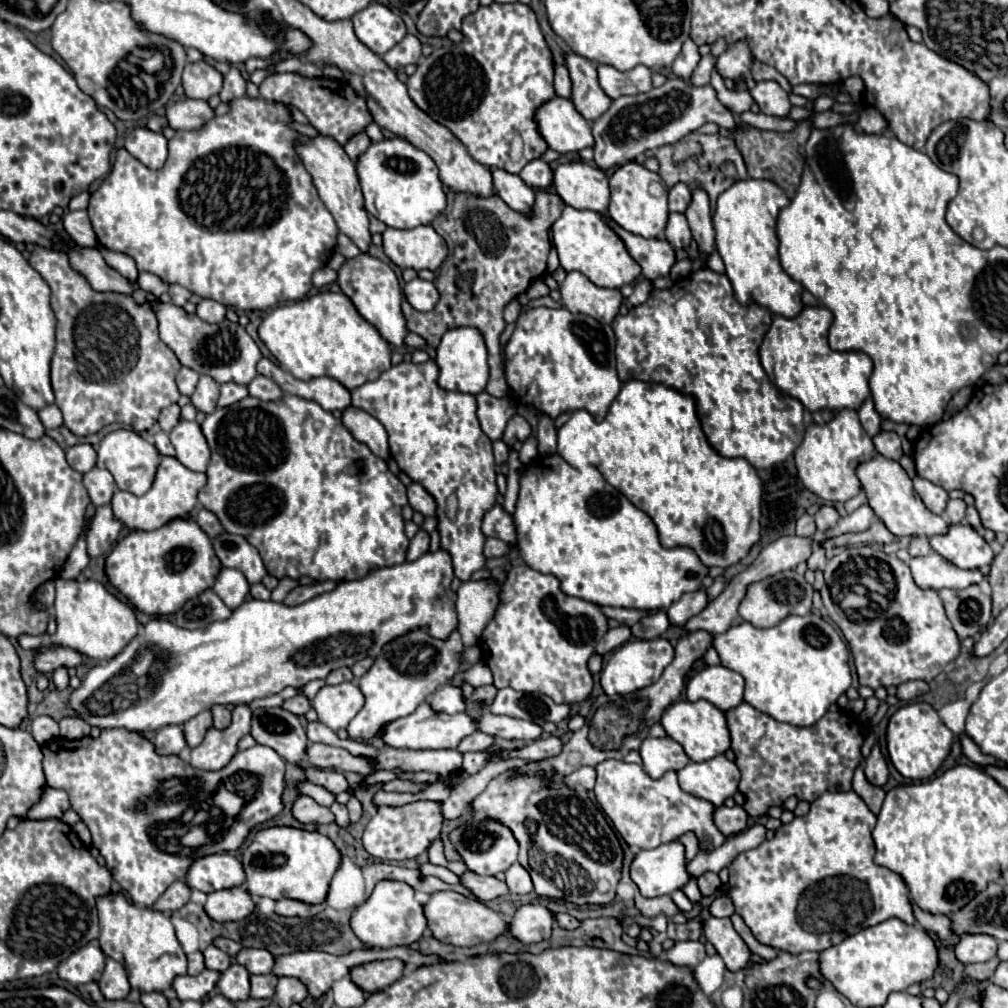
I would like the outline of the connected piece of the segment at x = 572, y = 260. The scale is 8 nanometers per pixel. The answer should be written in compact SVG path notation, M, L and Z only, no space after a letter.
M566 206L562 216L552 224L552 242L560 256L560 266L566 272L578 270L588 276L596 286L602 288L622 288L640 276L638 262L626 252L624 242L620 242L618 234L606 226L598 212L578 210Z

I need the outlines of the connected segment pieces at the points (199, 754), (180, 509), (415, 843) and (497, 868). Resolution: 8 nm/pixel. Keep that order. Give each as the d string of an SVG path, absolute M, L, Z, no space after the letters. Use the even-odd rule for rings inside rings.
M240 704L234 708L234 722L228 730L208 730L202 744L190 748L188 764L198 770L220 770L224 768L232 756L236 754L238 740L250 732L252 712L248 704Z
M164 456L160 466L158 466L158 472L156 472L154 486L144 496L134 496L130 492L116 492L112 496L112 508L116 510L116 518L120 518L128 528L132 528L132 530L156 530L174 518L186 518L194 510L194 506L198 502L198 490L204 484L206 484L204 472L188 470L176 458Z
M416 800L404 806L378 806L378 812L368 822L364 830L364 848L368 854L380 860L410 860L428 850L428 846L438 838L442 828L442 812L440 802L432 800Z
M474 818L474 820L454 828L450 832L450 842L452 842L454 850L462 856L466 868L476 872L476 874L482 874L482 876L494 876L498 872L508 870L508 866L512 866L516 862L516 856L518 856L518 842L516 842L514 834L510 832L510 828L506 828L498 820ZM486 838L492 838L492 842L482 850L482 844L486 842Z

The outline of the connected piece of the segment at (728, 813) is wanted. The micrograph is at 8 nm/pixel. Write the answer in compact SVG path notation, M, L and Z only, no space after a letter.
M720 806L720 808L714 808L712 820L714 820L716 828L724 836L738 834L738 832L742 832L748 826L748 822L746 822L748 820L748 814L746 814L746 810L742 806L734 806L734 808Z

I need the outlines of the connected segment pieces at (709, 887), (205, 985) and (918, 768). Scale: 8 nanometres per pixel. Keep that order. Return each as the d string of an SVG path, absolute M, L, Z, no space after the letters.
M704 872L702 876L698 876L698 888L702 896L714 896L716 890L720 888L720 878L714 872Z
M204 970L198 976L178 976L174 980L174 990L180 1000L204 1000L214 990L220 972Z
M912 702L902 706L888 722L886 744L888 754L894 768L912 780L926 780L938 772L946 756L950 754L950 746L954 742L954 734L940 722L938 712L926 702Z

